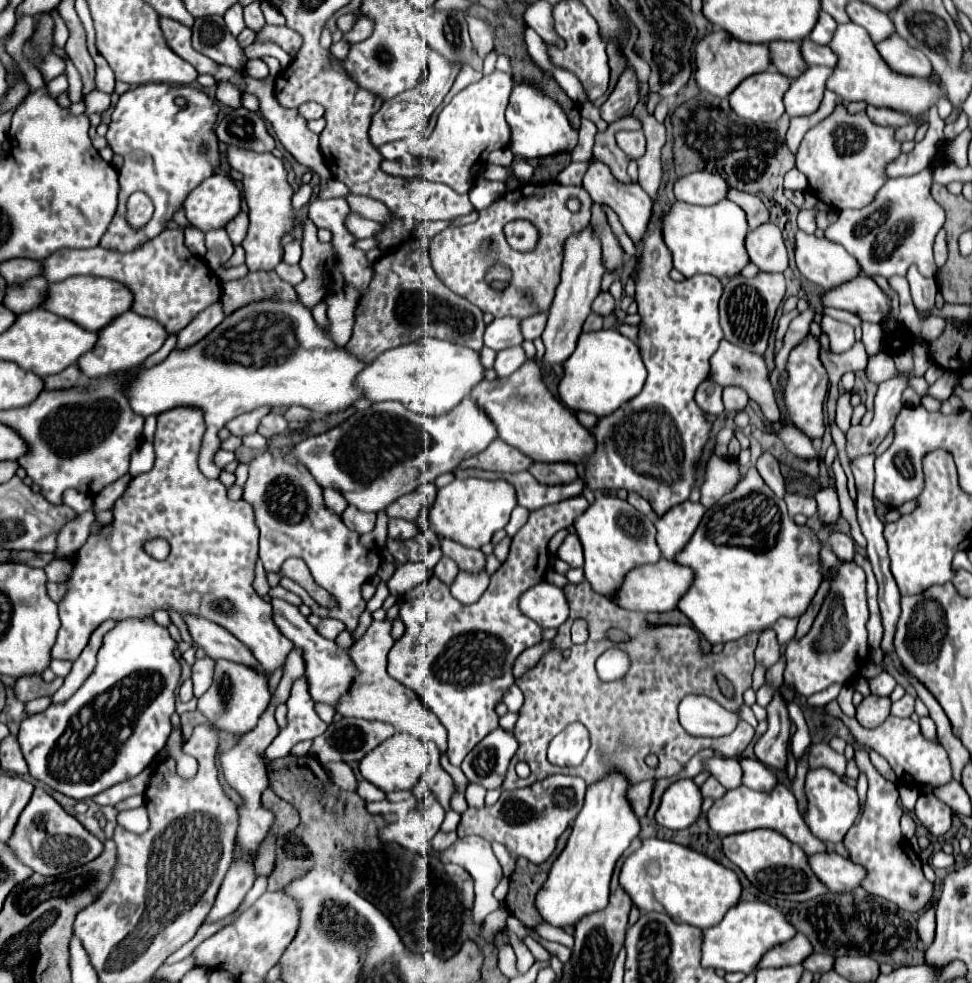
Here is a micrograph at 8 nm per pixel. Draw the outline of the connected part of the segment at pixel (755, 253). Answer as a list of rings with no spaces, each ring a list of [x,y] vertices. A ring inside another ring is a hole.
[[[763,223],[755,231],[749,231],[745,247],[751,261],[765,273],[783,273],[789,267],[787,247],[775,223]]]

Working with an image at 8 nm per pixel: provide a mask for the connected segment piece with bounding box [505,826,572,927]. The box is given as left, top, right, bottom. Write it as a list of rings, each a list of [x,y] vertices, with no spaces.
[[[569,826],[563,832],[557,841],[555,851],[544,864],[533,865],[527,859],[517,859],[517,867],[515,867],[513,875],[511,875],[509,895],[507,895],[505,903],[507,903],[507,909],[528,927],[543,923],[541,917],[537,915],[535,897],[537,891],[543,887],[552,863],[563,851],[571,831],[572,826]]]

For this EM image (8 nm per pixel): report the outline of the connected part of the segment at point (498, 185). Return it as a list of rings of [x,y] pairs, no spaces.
[[[477,179],[475,185],[469,191],[469,199],[475,205],[477,211],[489,207],[495,199],[499,199],[507,191],[503,181],[487,181],[487,179]]]

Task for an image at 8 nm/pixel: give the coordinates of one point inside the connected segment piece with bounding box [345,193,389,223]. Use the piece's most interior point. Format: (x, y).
(368, 208)

